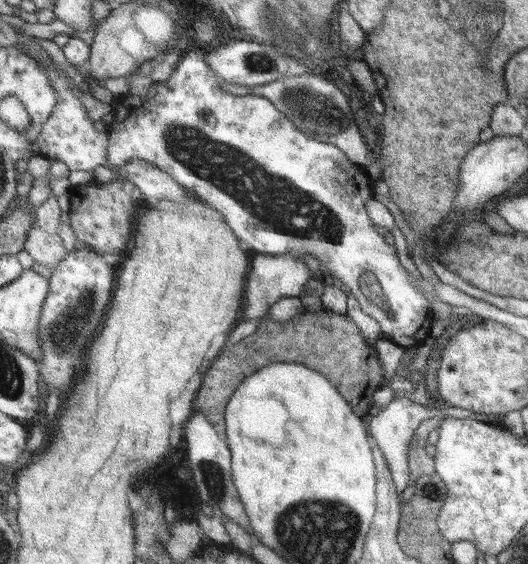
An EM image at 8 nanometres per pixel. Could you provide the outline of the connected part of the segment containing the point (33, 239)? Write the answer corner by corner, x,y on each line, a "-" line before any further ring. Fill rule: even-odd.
38,225
28,229
24,250
37,263
54,268
66,256
66,249
59,235
47,233

